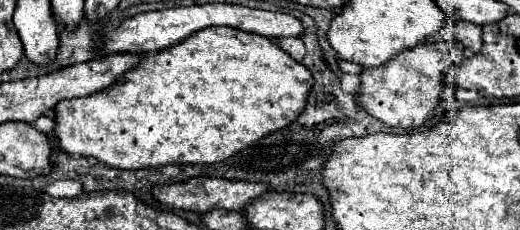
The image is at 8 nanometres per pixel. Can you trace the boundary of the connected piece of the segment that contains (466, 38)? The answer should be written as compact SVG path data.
M454 21L452 29L442 31L444 39L458 41L464 49L470 49L474 53L480 53L482 49L482 27L470 23L470 21Z

